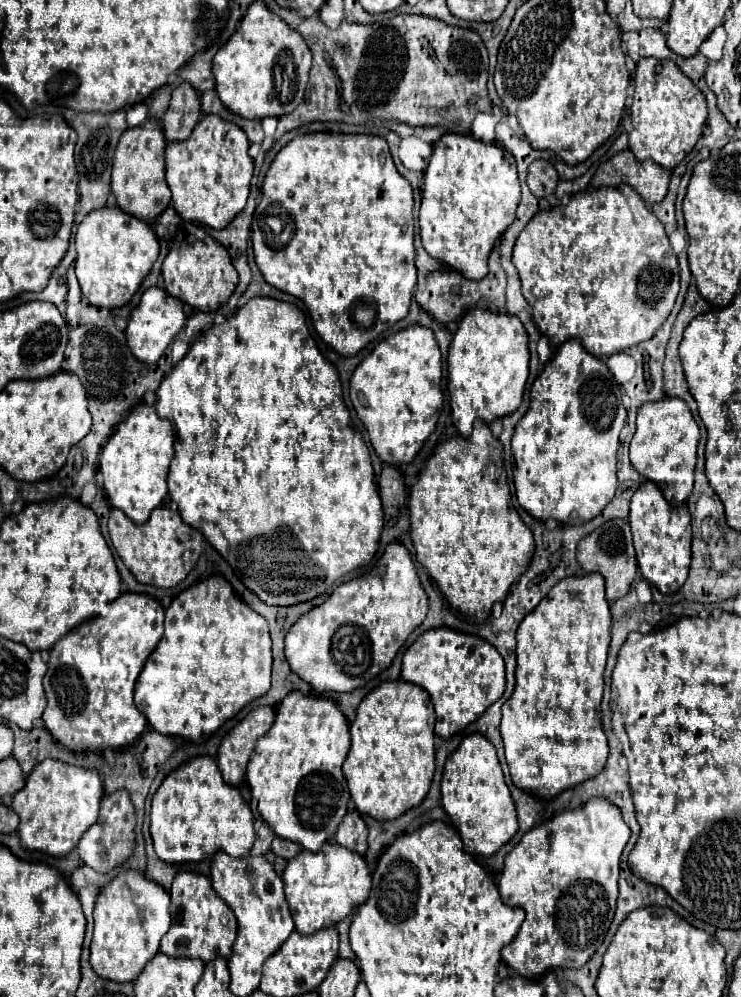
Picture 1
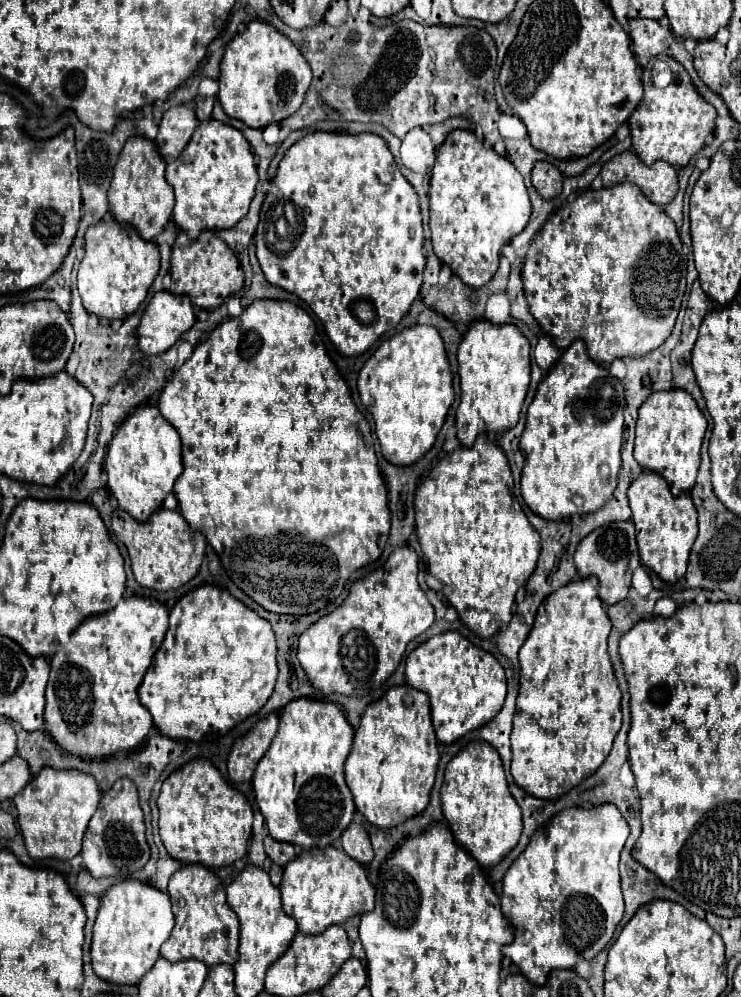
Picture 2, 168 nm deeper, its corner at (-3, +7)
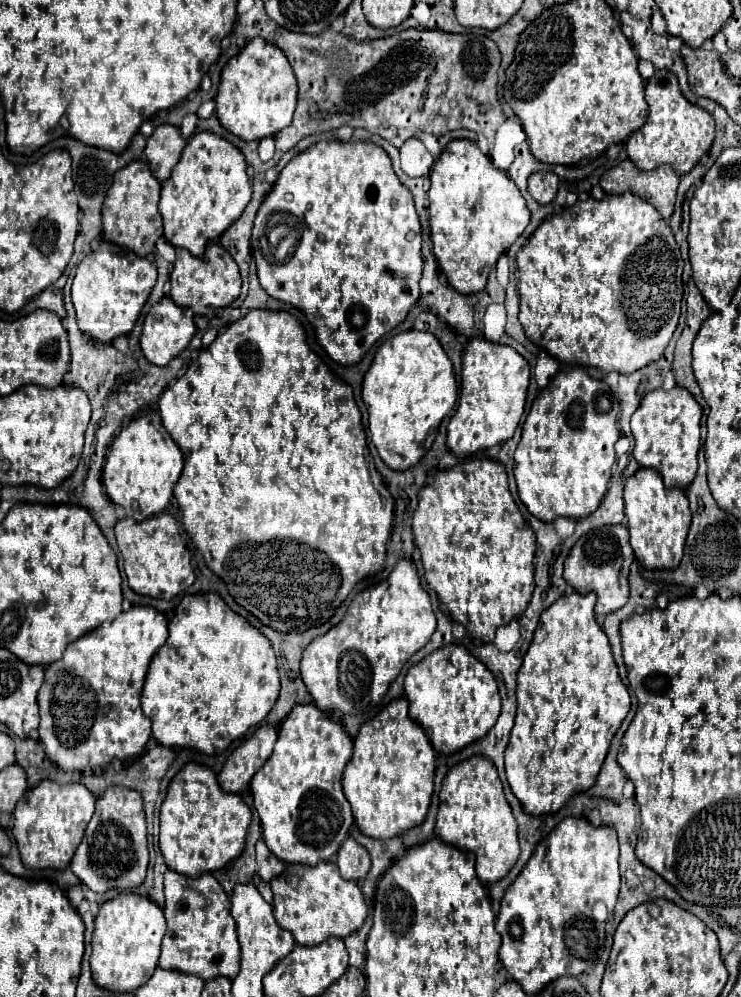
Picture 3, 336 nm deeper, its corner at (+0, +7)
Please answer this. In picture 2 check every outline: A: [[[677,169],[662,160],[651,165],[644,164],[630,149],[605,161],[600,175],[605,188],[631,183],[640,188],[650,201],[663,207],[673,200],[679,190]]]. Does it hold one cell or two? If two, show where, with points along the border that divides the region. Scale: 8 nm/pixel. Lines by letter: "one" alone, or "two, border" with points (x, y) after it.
A: one

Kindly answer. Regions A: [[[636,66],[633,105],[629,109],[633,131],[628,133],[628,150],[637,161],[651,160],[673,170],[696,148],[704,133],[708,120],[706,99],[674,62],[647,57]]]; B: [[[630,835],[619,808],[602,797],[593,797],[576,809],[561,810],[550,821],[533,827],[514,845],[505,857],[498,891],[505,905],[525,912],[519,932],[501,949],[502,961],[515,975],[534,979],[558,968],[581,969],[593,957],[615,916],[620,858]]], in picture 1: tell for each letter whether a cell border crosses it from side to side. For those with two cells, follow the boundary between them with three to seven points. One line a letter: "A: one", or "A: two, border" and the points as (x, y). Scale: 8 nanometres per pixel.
A: one
B: one

